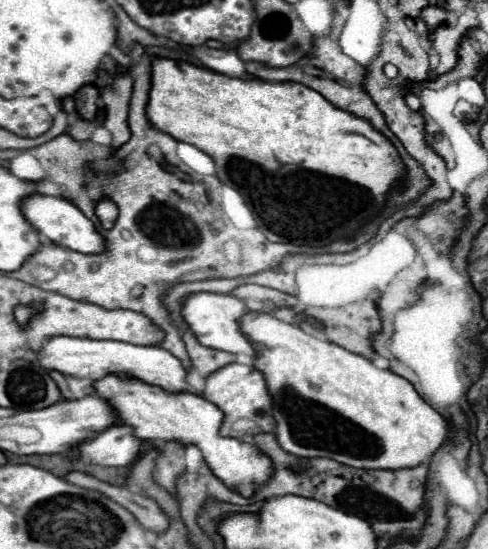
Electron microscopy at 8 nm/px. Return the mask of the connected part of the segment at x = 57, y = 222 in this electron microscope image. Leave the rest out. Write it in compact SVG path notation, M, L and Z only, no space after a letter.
M29 194L21 200L21 210L25 220L43 236L47 236L51 242L61 244L65 248L83 252L83 254L97 254L103 252L103 236L95 230L93 222L81 214L77 206L73 206L65 198L45 196L45 194Z

